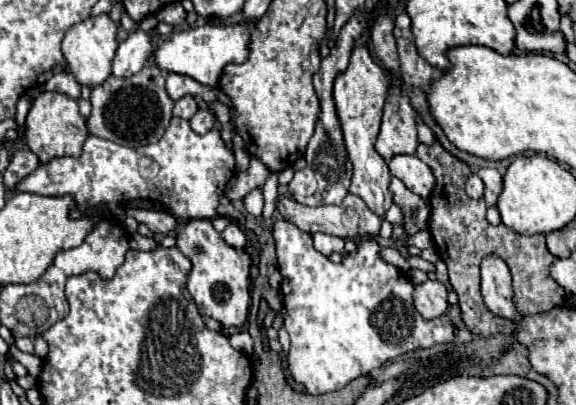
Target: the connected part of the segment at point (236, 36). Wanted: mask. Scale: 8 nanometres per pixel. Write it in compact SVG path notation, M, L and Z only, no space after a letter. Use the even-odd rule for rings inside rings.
M244 23L224 25L224 27L202 25L202 27L196 27L190 31L174 31L162 45L158 45L154 49L152 61L162 71L188 75L202 85L216 87L224 65L246 61L248 37L250 37L250 25L244 25Z

